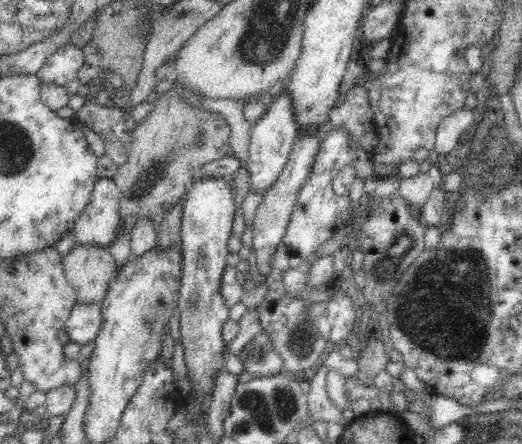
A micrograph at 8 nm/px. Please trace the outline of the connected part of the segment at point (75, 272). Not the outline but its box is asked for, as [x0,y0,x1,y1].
[62,243,117,305]

